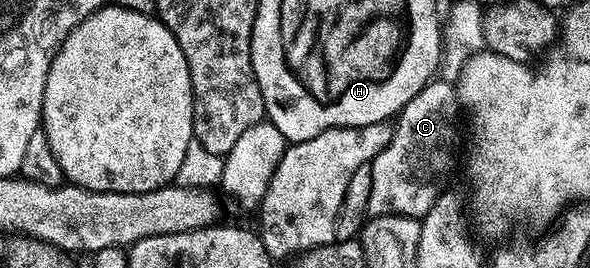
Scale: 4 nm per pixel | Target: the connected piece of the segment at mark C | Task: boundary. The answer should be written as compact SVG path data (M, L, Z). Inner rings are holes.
M433 81L422 88L400 111L392 129L392 140L378 157L370 164L370 201L368 215L405 215L411 219L420 219L434 205L434 201L445 190L444 182L452 171L452 162L456 159L456 118L462 115L456 88L453 84Z

